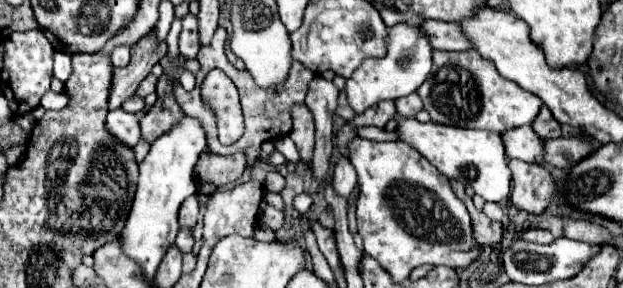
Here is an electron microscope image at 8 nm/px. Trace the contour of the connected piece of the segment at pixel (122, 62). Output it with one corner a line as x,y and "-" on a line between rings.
120,46
112,52
112,64
116,68
122,68
122,66
128,66
130,62
130,48
128,46

